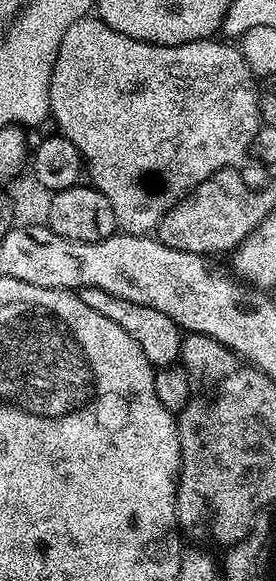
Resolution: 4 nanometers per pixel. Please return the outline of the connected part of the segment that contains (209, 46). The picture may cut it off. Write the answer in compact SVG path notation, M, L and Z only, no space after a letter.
M87 17L76 21L64 33L64 41L60 41L60 53L56 53L56 65L52 69L50 82L50 115L58 122L57 130L72 141L80 149L88 172L89 182L98 188L108 202L112 204L112 213L116 213L118 226L127 235L149 236L157 228L158 223L186 195L191 195L212 173L225 167L241 164L241 159L248 155L252 141L260 126L258 113L258 88L256 76L248 69L241 50L237 46L229 47L226 43L217 43L217 38L201 39L195 43L185 43L175 47L165 47L155 43L136 41L132 37L124 37L124 33L116 33L105 21L97 17Z

